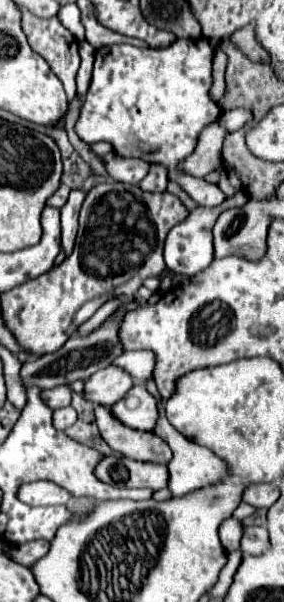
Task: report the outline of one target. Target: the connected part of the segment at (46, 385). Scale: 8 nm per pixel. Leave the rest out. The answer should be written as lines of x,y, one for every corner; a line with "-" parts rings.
132,299
132,301
126,301
122,303
98,329
94,329
92,333
88,333
86,337
70,337
66,341
66,345
62,349
58,349
56,353
50,353
50,355
42,355
40,359
32,361
32,363
26,363
22,367
22,381
24,381
24,387
30,387
30,385
38,385
42,389
52,389
52,387
58,387
58,385
70,385
74,381
86,381
88,377
92,377
96,371
100,369
106,369
112,365
112,361
124,353
122,349
122,343
120,343
120,327
122,327
122,321
126,317
126,313
138,309
142,303
138,299

